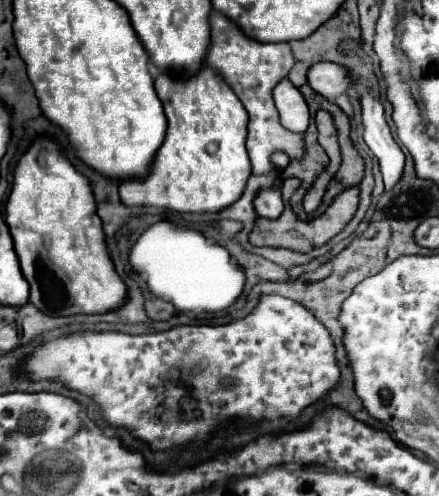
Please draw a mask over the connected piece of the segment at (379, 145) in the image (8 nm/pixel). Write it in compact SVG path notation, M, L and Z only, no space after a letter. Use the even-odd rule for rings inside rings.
M363 93L359 97L359 103L363 111L363 129L365 129L363 139L373 151L373 155L379 159L385 187L393 187L399 181L399 175L403 173L405 155L391 137L381 101L373 93Z

